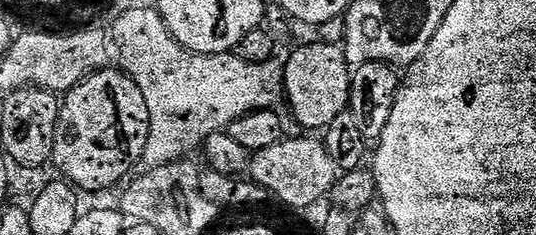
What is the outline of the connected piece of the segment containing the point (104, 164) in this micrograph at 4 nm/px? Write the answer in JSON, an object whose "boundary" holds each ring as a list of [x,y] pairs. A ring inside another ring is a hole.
{"boundary":[[[100,69],[87,76],[82,83],[72,87],[62,96],[55,134],[55,153],[53,167],[60,171],[67,183],[74,185],[80,192],[107,191],[115,187],[143,156],[147,139],[151,136],[149,121],[149,105],[145,105],[145,97],[141,97],[141,89],[122,70],[107,71]]]}

